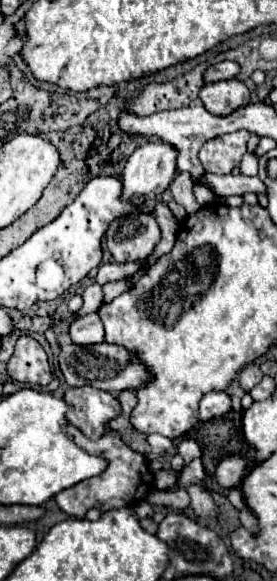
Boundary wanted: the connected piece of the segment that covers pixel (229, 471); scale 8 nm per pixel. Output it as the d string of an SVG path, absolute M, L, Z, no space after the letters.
M230 456L230 458L222 460L218 470L216 470L216 480L220 482L220 486L234 488L240 482L246 464L248 462L244 458L240 458L240 456Z

